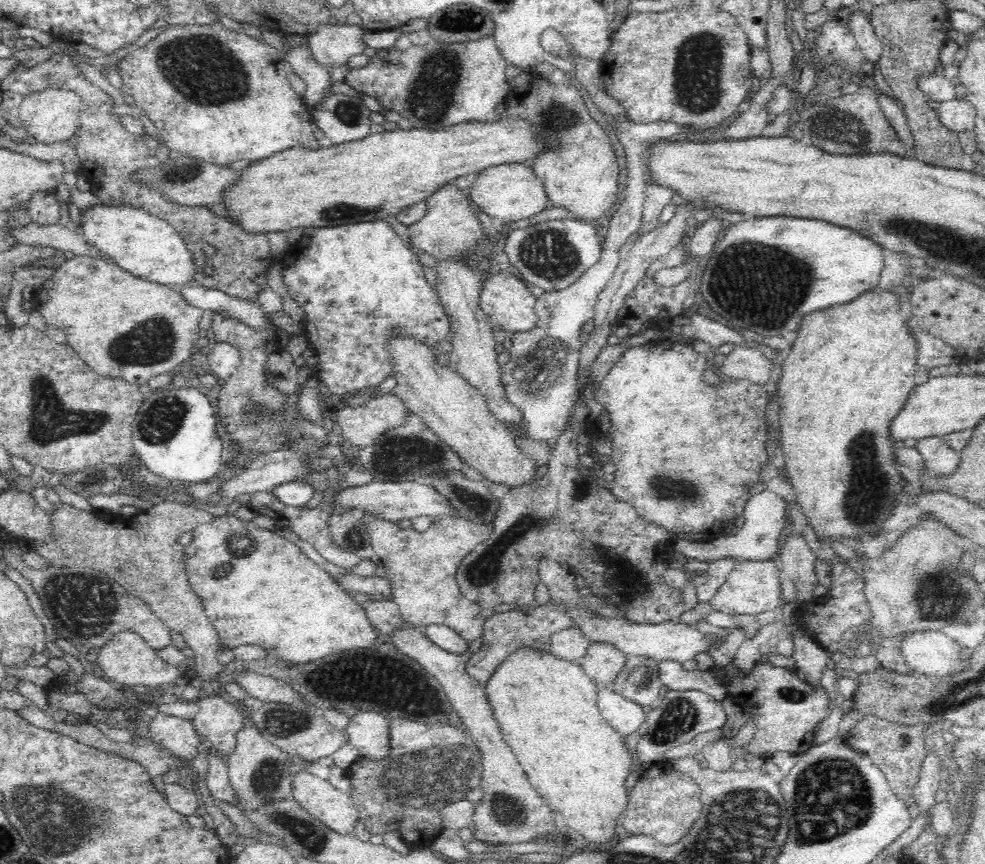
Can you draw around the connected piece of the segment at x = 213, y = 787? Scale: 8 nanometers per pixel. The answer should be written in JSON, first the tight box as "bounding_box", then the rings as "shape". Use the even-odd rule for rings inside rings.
{"bounding_box":[205,750,240,809],"shape":[[[210,750],[208,755],[208,771],[205,775],[206,786],[210,790],[215,802],[222,800],[240,809],[240,801],[237,799],[237,790],[230,784],[227,759]]]}

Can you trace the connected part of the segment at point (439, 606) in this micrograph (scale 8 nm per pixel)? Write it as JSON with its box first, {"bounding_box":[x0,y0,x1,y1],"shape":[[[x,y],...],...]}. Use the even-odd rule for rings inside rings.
{"bounding_box":[362,510,493,645],"shape":[[[362,510],[362,517],[367,524],[367,532],[371,536],[373,546],[372,562],[377,571],[376,576],[387,578],[392,585],[393,601],[402,611],[404,621],[416,626],[427,627],[431,624],[446,625],[455,630],[470,644],[477,645],[483,636],[485,619],[481,616],[481,606],[467,599],[458,586],[456,575],[458,567],[467,554],[482,544],[492,534],[493,525],[483,522],[472,522],[458,516],[439,517],[432,522],[428,530],[418,531],[414,527],[398,528],[396,522],[380,518]]]}

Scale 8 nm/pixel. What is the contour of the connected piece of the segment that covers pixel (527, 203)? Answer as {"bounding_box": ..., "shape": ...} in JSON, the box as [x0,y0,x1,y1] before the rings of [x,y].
{"bounding_box":[468,162,550,222],"shape":[[[522,162],[489,166],[477,173],[468,193],[474,205],[497,222],[514,222],[530,218],[545,208],[550,207],[545,184],[534,172],[533,167]]]}

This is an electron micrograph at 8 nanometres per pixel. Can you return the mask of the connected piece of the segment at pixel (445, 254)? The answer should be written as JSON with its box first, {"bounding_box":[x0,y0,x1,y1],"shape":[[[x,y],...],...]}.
{"bounding_box":[408,183,484,261],"shape":[[[452,183],[444,184],[432,196],[426,198],[426,214],[418,219],[418,222],[408,225],[411,248],[425,251],[436,261],[442,258],[444,260],[454,258],[462,250],[474,252],[476,250],[474,246],[484,234],[484,228],[466,195],[467,190],[460,189]]]}

